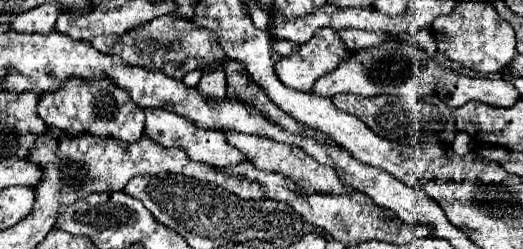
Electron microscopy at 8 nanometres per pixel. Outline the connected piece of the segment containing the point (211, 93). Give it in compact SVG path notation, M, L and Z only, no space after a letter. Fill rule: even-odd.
M215 68L215 72L205 72L201 82L199 82L199 92L207 98L225 98L225 90L227 90L227 80L225 80L225 72L223 68Z

